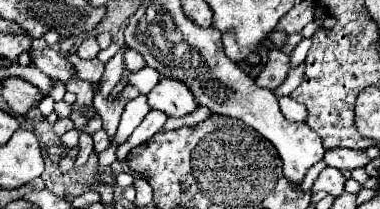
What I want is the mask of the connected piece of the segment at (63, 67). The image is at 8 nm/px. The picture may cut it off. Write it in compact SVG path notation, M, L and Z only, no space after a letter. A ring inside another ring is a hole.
M29 49L29 53L31 53L33 63L51 79L67 83L75 77L73 63L65 55L61 57L55 49L45 49L45 51L37 51L37 53L33 49Z

